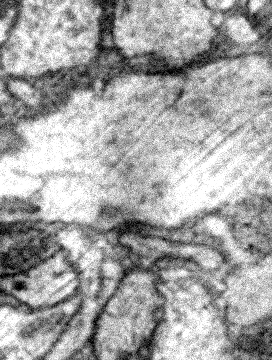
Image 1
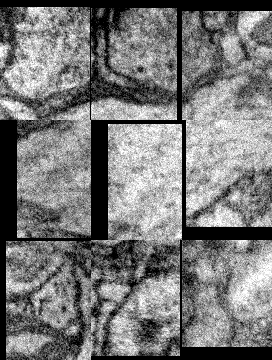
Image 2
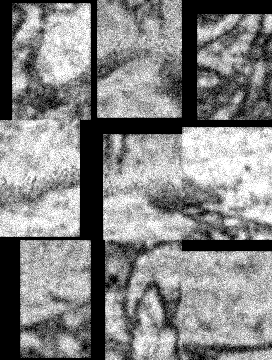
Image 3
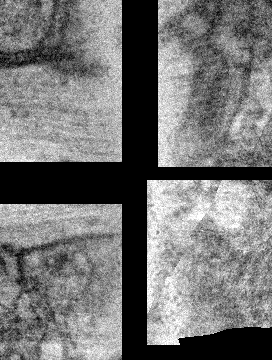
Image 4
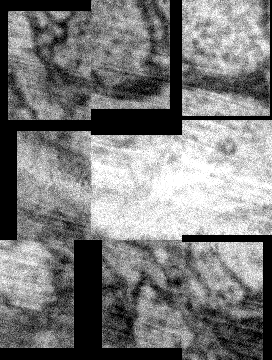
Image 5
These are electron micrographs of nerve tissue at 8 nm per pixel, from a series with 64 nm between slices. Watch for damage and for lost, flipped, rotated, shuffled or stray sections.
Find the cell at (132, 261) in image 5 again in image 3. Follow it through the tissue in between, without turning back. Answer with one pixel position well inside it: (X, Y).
(169, 267)

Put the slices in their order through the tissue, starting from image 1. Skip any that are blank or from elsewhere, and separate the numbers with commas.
1, 2, 3, 5, 4

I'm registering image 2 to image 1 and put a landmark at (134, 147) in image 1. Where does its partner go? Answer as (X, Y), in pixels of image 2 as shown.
(162, 167)

